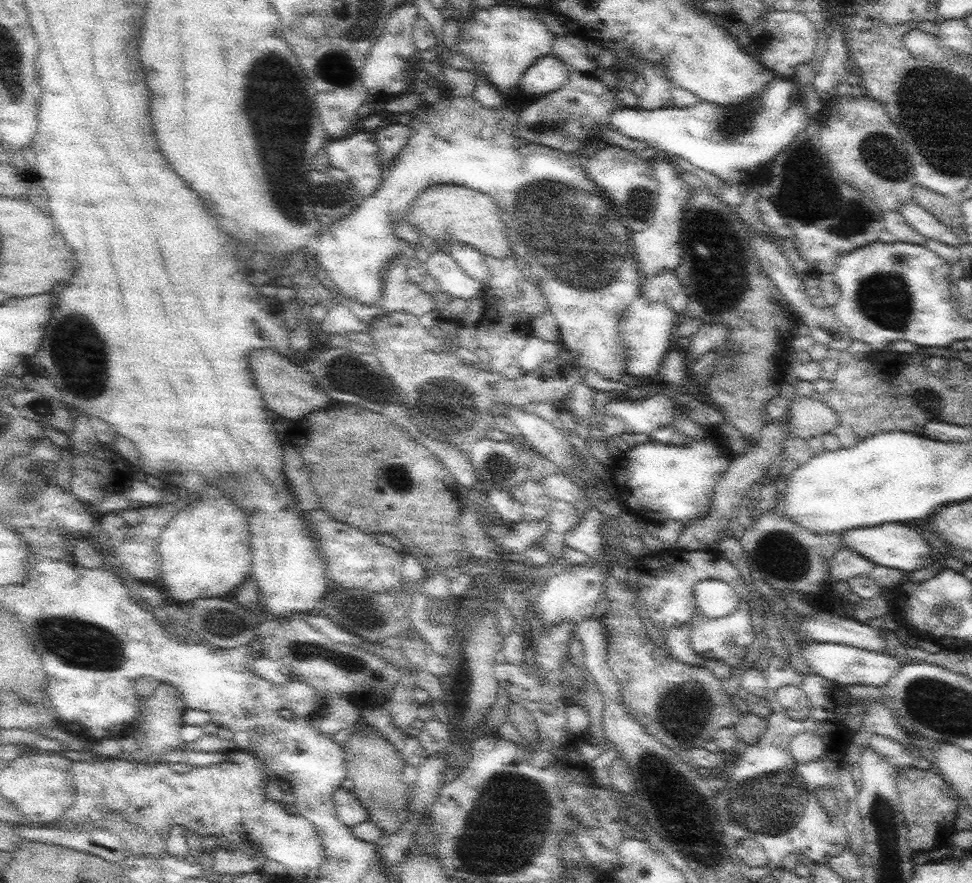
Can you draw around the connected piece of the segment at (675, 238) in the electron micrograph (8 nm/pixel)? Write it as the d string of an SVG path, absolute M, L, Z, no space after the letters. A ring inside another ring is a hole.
M653 158L653 168L656 172L656 180L658 180L658 206L656 208L654 222L641 232L636 232L632 236L633 251L636 260L639 262L639 269L642 273L642 280L648 279L655 274L660 274L662 270L672 270L680 264L682 260L682 244L680 244L680 236L682 236L682 216L688 204L688 198L694 190L690 190L690 186L682 180L682 176L678 176L678 166L672 161L658 160Z

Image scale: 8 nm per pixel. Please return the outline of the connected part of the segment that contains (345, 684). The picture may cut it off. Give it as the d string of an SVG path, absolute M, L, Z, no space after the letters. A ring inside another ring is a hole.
M296 613L291 619L274 619L264 617L255 628L256 639L262 641L264 652L254 660L254 673L274 684L288 684L296 679L311 684L316 694L321 694L324 699L331 694L340 694L344 699L358 705L360 708L373 705L384 705L392 699L396 683L399 682L401 670L382 659L380 655L362 651L354 646L344 645L330 641L326 635L314 628L302 613Z

